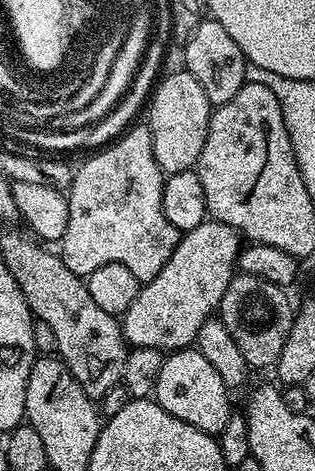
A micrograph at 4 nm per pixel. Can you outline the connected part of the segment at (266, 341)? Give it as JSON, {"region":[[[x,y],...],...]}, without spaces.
{"region":[[[233,275],[230,286],[226,286],[226,294],[222,294],[222,302],[218,309],[218,319],[230,330],[230,338],[234,338],[240,351],[239,359],[245,360],[252,368],[271,369],[286,346],[287,335],[290,334],[294,315],[294,304],[288,301],[289,293],[274,282],[266,282],[266,278]]]}

